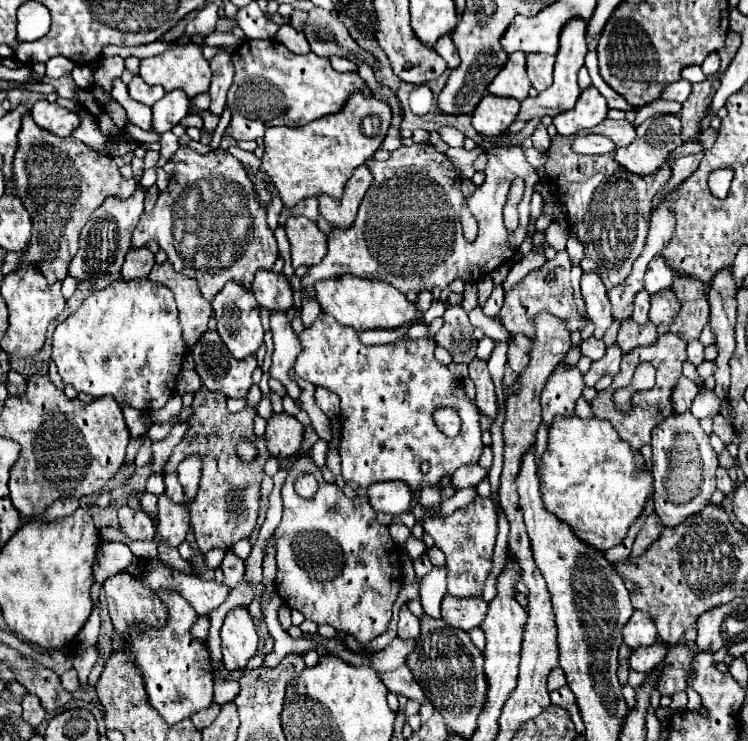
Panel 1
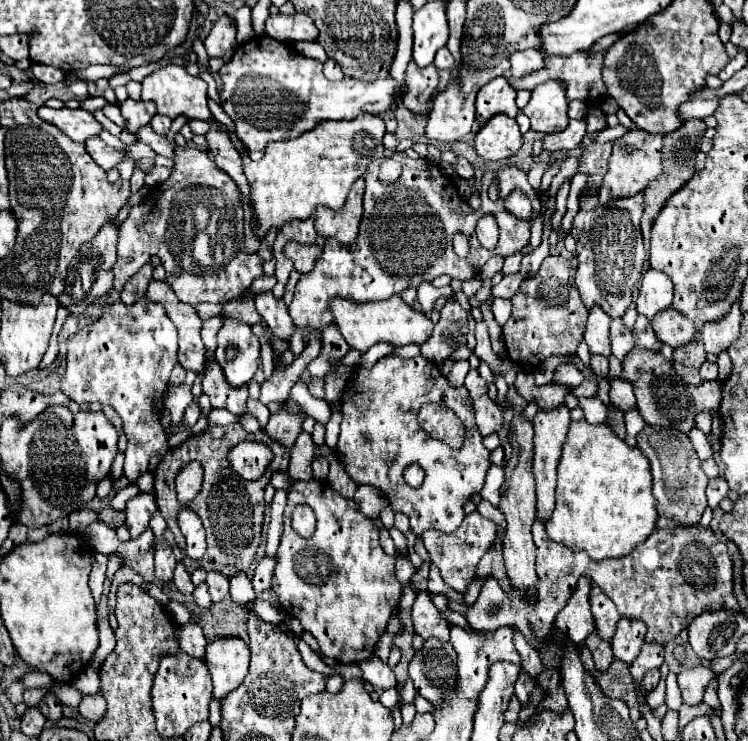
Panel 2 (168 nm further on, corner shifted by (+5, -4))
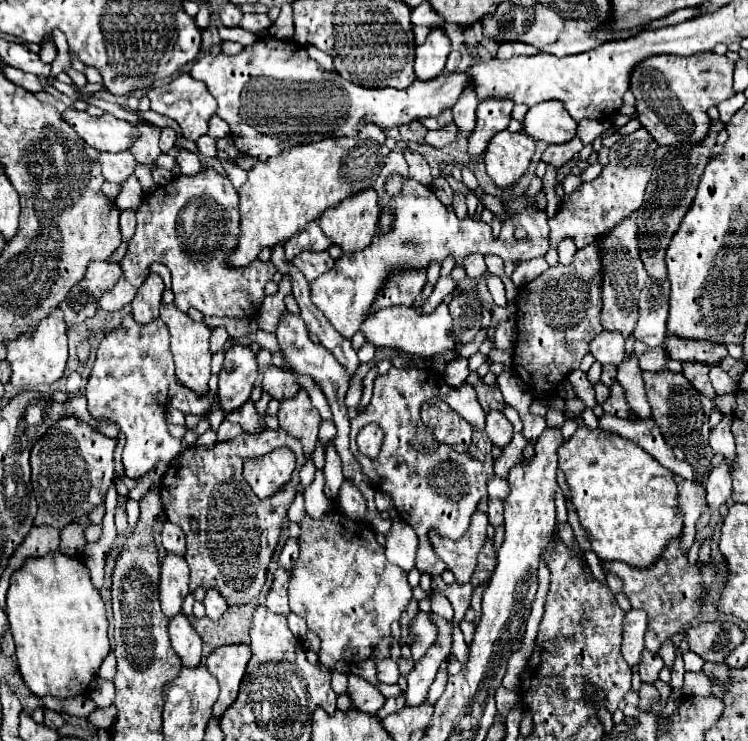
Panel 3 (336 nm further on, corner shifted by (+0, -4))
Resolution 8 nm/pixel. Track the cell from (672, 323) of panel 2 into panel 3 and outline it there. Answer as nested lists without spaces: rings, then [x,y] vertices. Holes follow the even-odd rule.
[[[666,338],[664,340],[668,356],[680,362],[702,362],[702,364],[710,364],[716,366],[720,364],[726,356],[728,350],[720,344],[712,344],[712,342],[692,342],[692,340],[684,340],[684,338]]]

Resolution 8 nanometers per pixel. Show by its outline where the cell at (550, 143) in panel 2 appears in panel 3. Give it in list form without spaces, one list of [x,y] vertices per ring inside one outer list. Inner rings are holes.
[[[576,136],[576,138],[572,138],[572,140],[566,142],[566,144],[548,146],[548,148],[544,150],[544,154],[542,154],[542,160],[544,160],[544,164],[554,166],[554,168],[558,170],[558,168],[562,168],[564,164],[568,164],[568,162],[574,158],[574,154],[580,152],[580,150],[582,150],[582,142],[580,142],[580,138]]]

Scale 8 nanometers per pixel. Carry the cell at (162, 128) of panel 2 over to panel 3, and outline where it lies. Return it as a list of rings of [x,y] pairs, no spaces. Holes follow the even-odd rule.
[[[162,128],[162,134],[160,134],[160,150],[162,152],[168,152],[174,146],[174,140],[176,140],[176,132],[172,128]]]

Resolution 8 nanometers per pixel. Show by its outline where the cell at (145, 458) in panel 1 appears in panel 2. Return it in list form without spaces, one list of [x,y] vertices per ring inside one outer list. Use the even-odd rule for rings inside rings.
[[[141,296],[133,306],[125,306],[121,300],[111,304],[99,320],[89,322],[85,328],[77,330],[67,340],[65,356],[67,370],[61,378],[61,392],[65,392],[77,404],[101,402],[117,410],[117,414],[123,420],[123,430],[127,436],[123,474],[131,482],[147,472],[147,464],[153,454],[167,452],[167,436],[159,424],[159,418],[163,410],[163,396],[165,390],[169,388],[169,376],[175,362],[177,362],[177,330],[171,318],[165,314],[165,308],[159,302],[149,302],[147,296]]]

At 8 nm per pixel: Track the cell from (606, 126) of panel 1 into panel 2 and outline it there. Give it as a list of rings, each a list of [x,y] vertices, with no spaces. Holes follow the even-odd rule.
[[[591,142],[579,156],[579,172],[587,174],[587,194],[579,200],[579,212],[573,220],[571,236],[577,240],[577,276],[575,286],[587,308],[599,304],[611,318],[623,316],[631,304],[631,288],[639,278],[643,264],[643,238],[641,238],[641,214],[643,214],[643,192],[633,198],[617,198],[609,206],[601,206],[597,198],[597,186],[605,176],[607,162],[611,158],[613,142]]]

